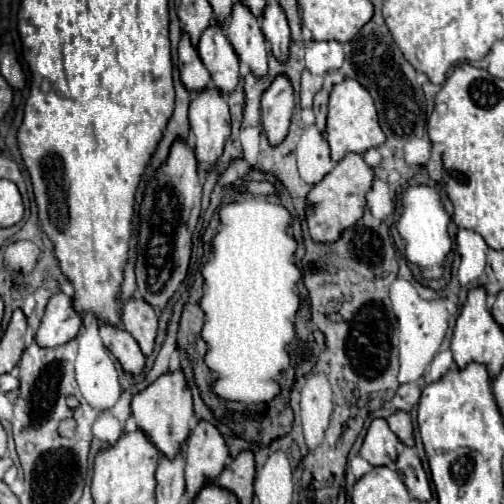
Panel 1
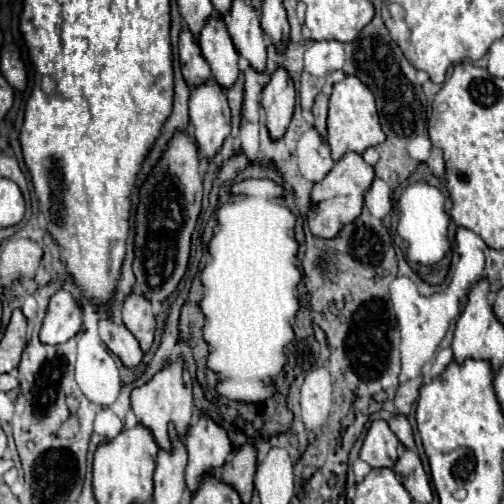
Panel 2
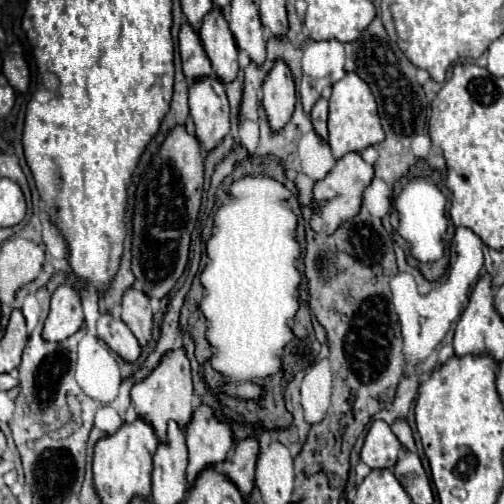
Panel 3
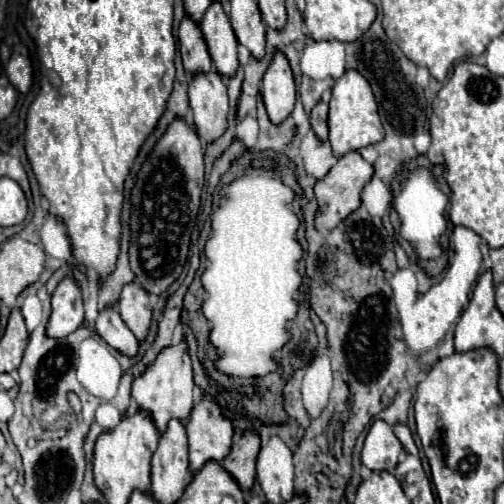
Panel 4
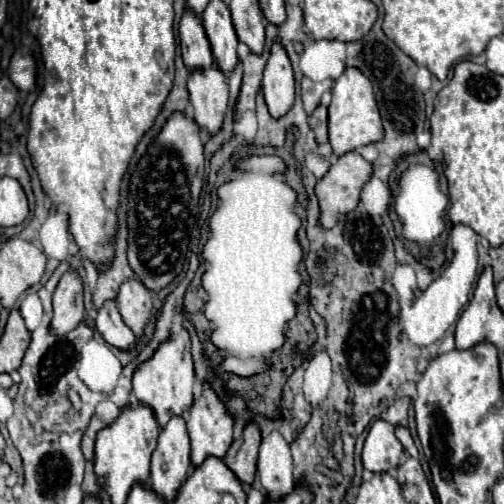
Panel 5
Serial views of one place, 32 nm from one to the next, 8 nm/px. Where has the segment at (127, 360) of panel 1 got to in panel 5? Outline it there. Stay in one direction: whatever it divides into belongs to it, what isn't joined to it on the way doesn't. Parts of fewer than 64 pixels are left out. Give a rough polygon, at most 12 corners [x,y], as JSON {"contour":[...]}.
{"contour":[[114,300],[104,302],[96,330],[120,350],[134,350],[136,336]]}

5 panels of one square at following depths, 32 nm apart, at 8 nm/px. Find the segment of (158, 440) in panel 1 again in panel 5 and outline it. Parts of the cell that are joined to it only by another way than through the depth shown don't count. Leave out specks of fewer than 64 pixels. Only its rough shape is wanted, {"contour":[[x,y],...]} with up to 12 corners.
{"contour":[[186,330],[134,374],[134,396],[160,428],[184,416],[194,364]]}

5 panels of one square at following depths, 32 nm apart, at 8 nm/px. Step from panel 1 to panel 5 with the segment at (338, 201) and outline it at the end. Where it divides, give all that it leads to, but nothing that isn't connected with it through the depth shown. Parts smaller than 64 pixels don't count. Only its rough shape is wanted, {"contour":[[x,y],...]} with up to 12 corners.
{"contour":[[358,152],[336,160],[314,192],[330,230],[358,206],[372,164]]}

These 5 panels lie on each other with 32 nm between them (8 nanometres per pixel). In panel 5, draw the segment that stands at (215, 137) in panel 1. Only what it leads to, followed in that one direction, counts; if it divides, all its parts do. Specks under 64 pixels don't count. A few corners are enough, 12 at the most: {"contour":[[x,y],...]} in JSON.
{"contour":[[218,68],[192,70],[188,92],[194,120],[218,134],[228,84]]}

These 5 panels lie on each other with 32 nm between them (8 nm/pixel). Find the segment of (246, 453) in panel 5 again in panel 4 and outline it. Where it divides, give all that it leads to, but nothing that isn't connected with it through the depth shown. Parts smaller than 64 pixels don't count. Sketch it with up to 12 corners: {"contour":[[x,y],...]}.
{"contour":[[248,432],[220,466],[242,490],[254,484],[260,438]]}

